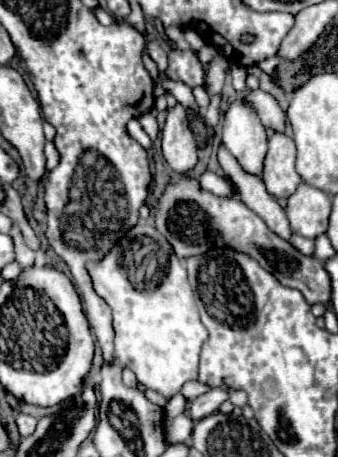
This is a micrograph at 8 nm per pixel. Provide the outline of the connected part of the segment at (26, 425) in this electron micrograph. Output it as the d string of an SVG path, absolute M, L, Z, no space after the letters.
M19 413L19 415L17 415L17 425L19 425L19 433L21 433L23 437L27 437L27 435L31 435L31 433L35 431L37 419L31 417L31 415L27 415L27 413Z

